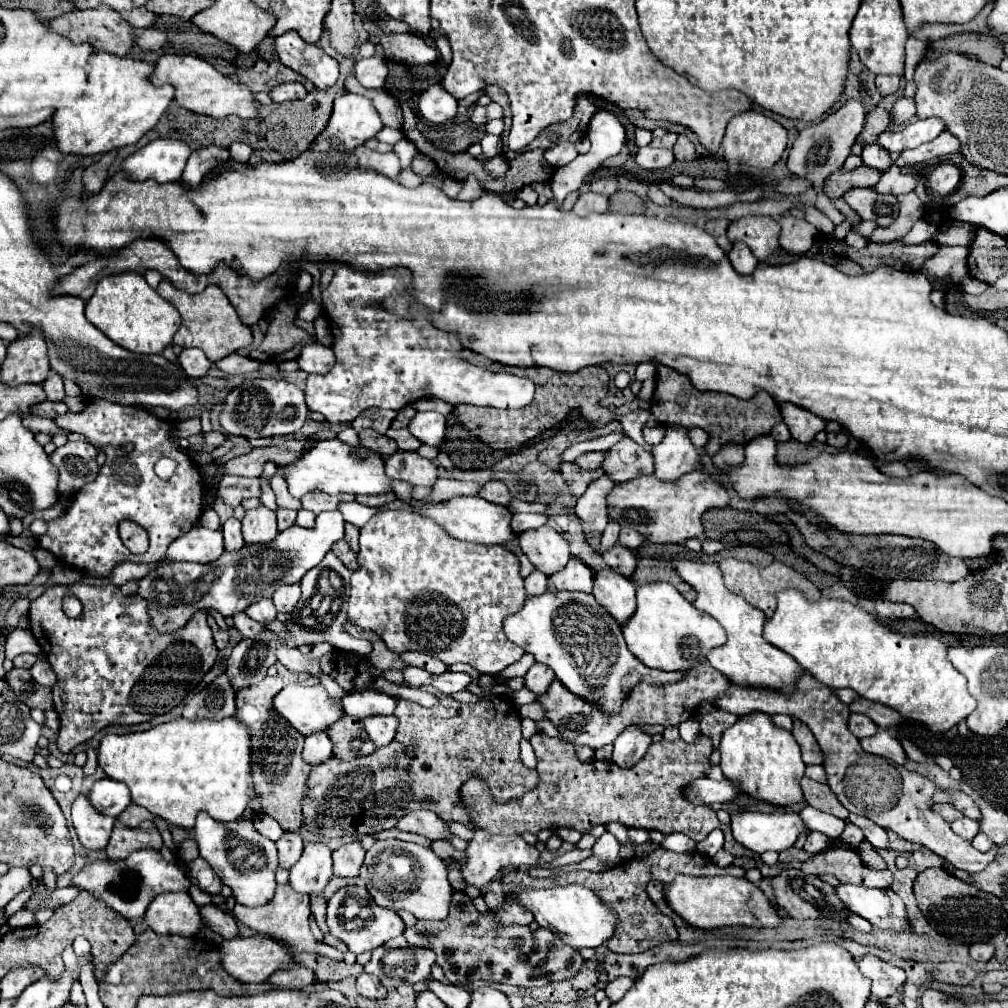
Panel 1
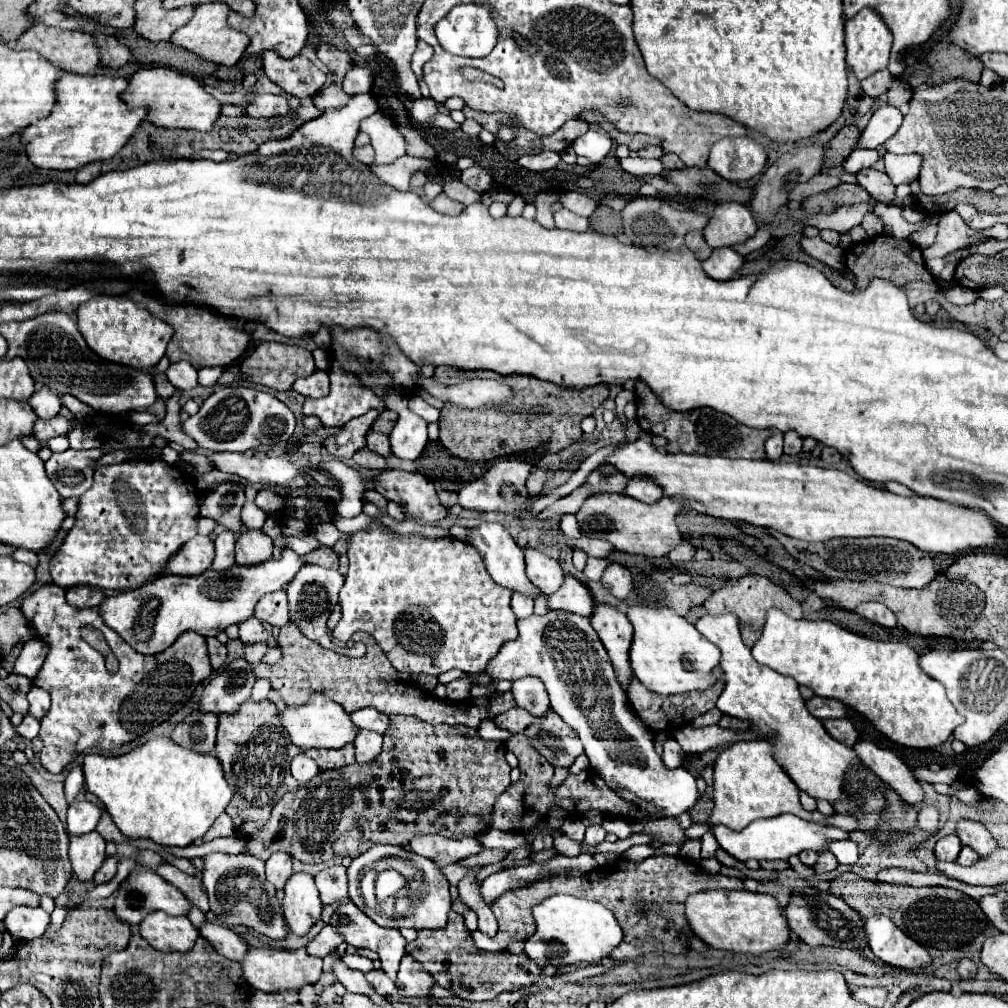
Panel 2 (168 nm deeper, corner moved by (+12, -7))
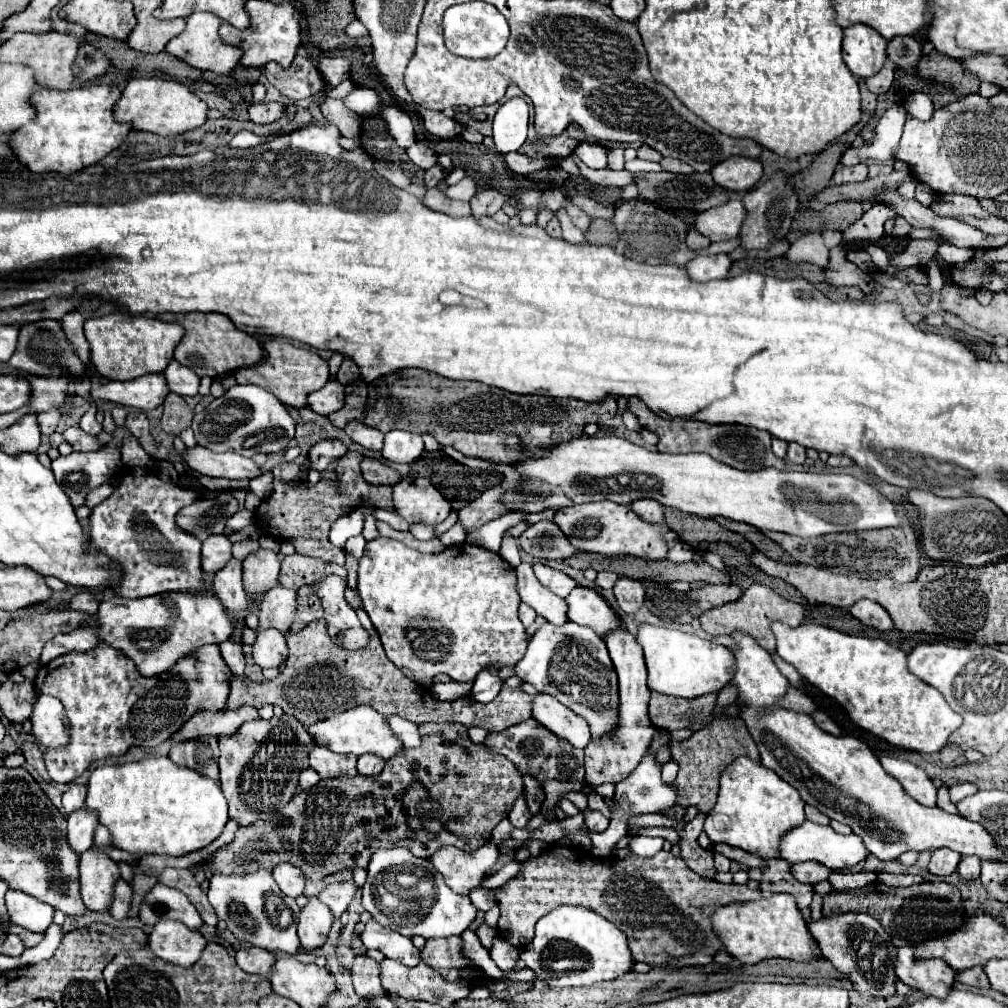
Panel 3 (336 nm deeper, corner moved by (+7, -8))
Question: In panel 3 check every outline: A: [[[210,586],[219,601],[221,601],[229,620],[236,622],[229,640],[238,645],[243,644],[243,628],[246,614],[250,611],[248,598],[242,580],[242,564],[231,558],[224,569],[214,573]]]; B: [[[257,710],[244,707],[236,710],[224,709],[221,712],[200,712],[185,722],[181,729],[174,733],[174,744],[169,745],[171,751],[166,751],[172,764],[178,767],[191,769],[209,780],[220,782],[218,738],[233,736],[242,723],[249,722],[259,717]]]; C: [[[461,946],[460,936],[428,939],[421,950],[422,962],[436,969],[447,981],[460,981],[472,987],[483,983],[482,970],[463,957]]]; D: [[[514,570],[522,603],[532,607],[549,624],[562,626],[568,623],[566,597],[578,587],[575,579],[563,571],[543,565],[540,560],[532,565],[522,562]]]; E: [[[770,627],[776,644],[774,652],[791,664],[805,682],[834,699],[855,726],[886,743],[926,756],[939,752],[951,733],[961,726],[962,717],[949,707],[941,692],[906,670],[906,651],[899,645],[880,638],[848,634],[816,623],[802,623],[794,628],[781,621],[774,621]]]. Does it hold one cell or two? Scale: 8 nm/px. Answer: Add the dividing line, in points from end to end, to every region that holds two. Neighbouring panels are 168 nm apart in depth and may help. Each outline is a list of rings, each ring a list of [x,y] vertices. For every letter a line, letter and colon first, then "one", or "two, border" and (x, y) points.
A: one
B: two, border (217, 738), (215, 736), (202, 736), (174, 744)
C: one
D: two, border (532, 565), (534, 576), (546, 588), (565, 598)
E: one

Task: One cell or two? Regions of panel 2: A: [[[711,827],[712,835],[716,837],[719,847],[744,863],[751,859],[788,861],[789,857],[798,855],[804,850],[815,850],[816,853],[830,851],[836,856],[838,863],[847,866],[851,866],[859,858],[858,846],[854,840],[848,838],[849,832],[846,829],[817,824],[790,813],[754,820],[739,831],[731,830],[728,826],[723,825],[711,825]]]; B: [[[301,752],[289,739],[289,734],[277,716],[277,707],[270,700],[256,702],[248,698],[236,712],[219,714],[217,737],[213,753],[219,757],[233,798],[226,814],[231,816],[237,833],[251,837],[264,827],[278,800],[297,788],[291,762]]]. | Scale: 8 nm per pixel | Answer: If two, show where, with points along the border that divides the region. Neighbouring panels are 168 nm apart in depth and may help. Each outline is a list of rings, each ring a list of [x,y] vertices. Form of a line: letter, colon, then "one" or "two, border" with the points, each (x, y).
A: two, border (847, 838), (832, 839), (826, 845), (829, 850)
B: one

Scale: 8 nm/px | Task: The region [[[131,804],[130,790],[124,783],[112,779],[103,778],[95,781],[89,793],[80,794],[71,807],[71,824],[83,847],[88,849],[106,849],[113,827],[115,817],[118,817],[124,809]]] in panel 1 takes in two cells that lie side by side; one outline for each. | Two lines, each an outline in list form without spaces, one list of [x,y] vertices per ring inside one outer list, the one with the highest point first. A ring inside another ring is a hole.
[[[108,778],[95,781],[87,796],[95,811],[113,818],[118,817],[131,804],[128,787]]]
[[[80,794],[71,807],[71,824],[83,847],[88,849],[106,849],[115,818],[98,813],[88,802],[86,794]]]

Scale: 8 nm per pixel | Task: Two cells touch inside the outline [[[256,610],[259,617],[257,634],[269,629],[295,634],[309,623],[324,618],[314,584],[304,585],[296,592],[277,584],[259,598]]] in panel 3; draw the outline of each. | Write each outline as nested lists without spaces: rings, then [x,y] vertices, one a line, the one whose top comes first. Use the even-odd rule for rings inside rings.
[[[277,584],[259,598],[256,610],[259,617],[257,634],[269,629],[286,634],[298,612],[297,592]]]
[[[314,584],[304,585],[297,592],[298,612],[290,627],[290,633],[299,633],[306,625],[324,618],[324,609]]]

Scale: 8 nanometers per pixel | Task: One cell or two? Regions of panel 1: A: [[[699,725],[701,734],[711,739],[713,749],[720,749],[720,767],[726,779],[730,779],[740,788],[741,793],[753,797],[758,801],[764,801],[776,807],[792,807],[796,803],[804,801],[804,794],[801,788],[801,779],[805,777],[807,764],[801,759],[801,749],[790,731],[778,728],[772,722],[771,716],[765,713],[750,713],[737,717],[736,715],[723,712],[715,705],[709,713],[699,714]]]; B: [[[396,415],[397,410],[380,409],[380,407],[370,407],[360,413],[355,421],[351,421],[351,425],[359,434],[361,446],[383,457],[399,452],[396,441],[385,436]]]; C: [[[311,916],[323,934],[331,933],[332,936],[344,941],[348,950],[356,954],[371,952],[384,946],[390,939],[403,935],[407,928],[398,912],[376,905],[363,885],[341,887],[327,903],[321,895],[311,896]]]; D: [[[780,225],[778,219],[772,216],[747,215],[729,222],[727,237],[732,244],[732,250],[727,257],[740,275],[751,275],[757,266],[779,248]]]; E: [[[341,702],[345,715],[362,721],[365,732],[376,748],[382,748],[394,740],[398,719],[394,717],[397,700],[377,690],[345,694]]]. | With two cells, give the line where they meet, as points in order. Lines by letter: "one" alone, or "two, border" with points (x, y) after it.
A: two, border (738, 717), (721, 735), (719, 747)
B: two, border (359, 434), (364, 429), (371, 427), (384, 435)
C: two, border (326, 903), (325, 921), (330, 932)
D: two, border (733, 244), (737, 240), (742, 241), (751, 250), (755, 259), (760, 264)
E: two, border (392, 715), (370, 715), (362, 721)

